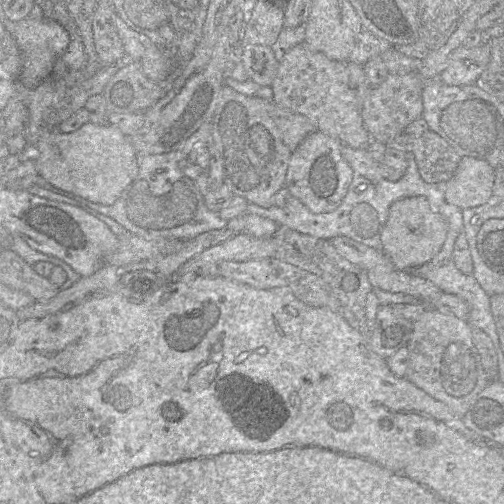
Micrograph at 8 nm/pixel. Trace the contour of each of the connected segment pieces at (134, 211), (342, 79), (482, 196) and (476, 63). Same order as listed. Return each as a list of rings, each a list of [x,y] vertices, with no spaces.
[[[181,151],[138,155],[139,171],[136,178],[109,206],[60,189],[41,175],[35,178],[35,185],[86,204],[98,213],[112,218],[130,233],[147,240],[159,238],[190,240],[202,233],[224,228],[227,221],[207,208],[204,197],[194,181],[181,170],[179,162],[187,156]]]
[[[302,42],[291,48],[279,62],[270,87],[272,101],[277,106],[306,116],[316,131],[332,136],[342,145],[367,148],[372,140],[363,125],[360,102],[349,87],[347,62],[332,60]]]
[[[461,157],[453,177],[447,182],[445,200],[462,210],[485,204],[491,197],[495,174],[488,162]]]
[[[489,39],[476,48],[461,46],[450,55],[439,79],[449,86],[473,85],[487,69],[490,60]]]

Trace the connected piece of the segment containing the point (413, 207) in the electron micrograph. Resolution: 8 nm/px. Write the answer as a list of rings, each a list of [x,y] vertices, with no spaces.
[[[424,196],[403,198],[389,208],[388,218],[381,233],[383,252],[396,270],[413,271],[430,261],[441,250],[447,232],[447,221],[433,210]]]

